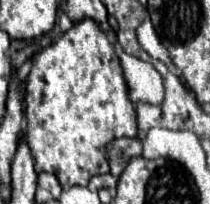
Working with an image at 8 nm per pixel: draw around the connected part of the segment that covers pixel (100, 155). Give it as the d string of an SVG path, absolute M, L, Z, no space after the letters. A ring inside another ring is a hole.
M92 20L76 22L68 32L62 34L54 44L44 48L32 64L32 70L26 80L26 142L32 150L36 162L36 172L52 172L60 180L62 188L68 186L88 186L90 178L96 174L108 172L106 146L108 142L130 136L134 138L136 128L136 110L128 96L128 86L116 56L114 46L106 34Z

